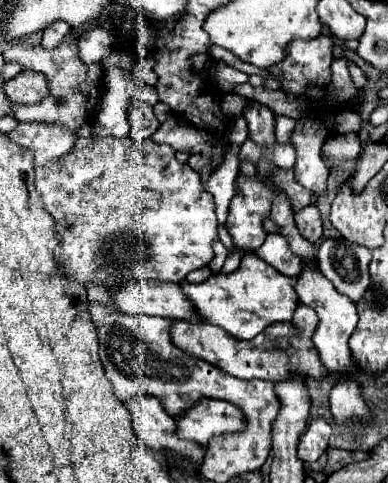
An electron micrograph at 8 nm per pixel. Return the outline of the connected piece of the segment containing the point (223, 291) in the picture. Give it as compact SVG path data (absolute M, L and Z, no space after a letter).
M246 252L238 270L230 274L212 274L206 282L192 284L188 280L180 282L186 300L202 322L222 326L230 336L238 340L250 340L260 334L272 322L288 322L298 306L298 296L294 292L296 278L284 276L274 270L264 260L256 258L254 252Z

